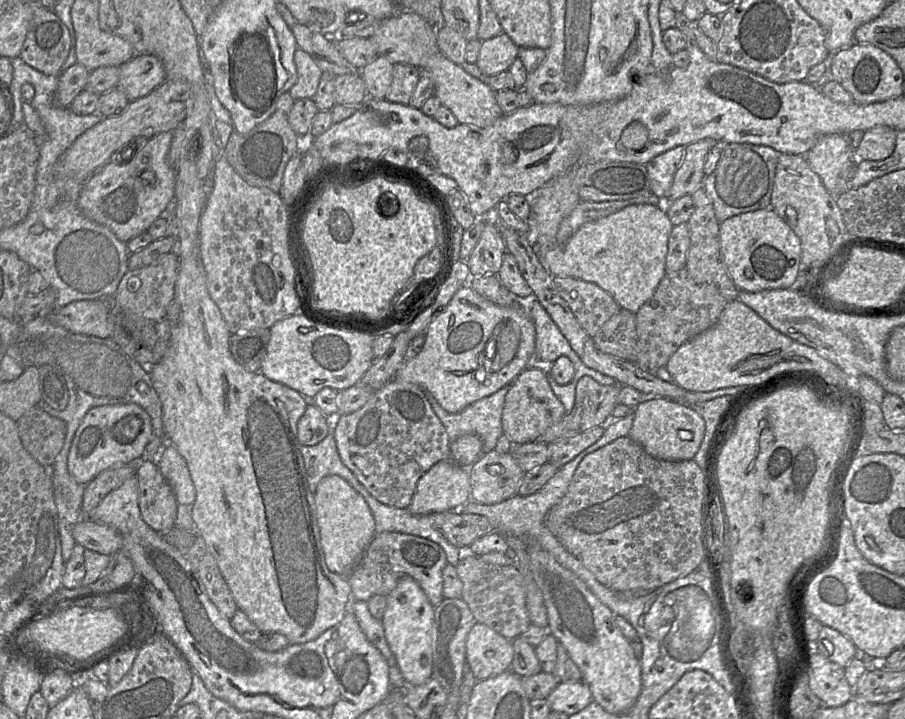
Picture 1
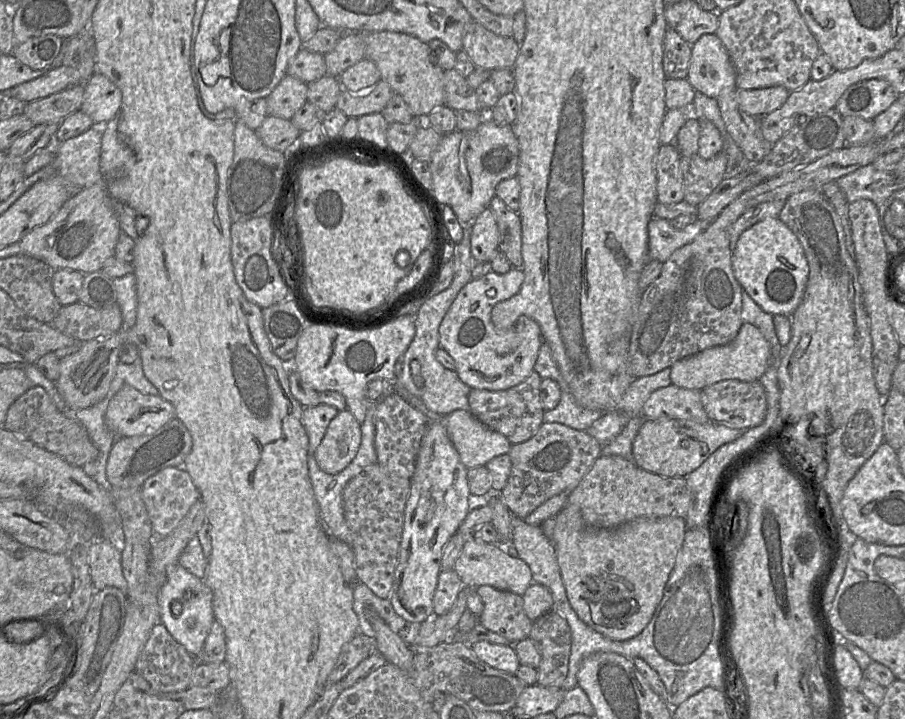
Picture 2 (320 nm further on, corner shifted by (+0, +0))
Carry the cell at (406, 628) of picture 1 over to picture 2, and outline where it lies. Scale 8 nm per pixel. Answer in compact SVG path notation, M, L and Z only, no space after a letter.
M430 421L421 440L415 470L410 479L398 562L389 599L395 612L409 623L422 623L435 615L433 597L441 572L443 549L474 505L467 469L443 422Z

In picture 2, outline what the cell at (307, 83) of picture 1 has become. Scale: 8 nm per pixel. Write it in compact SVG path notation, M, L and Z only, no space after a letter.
M286 74L266 97L268 116L290 120L307 102L307 91L305 82Z

